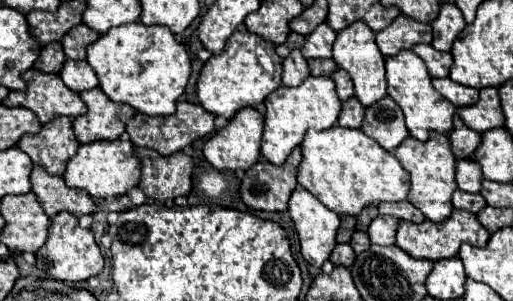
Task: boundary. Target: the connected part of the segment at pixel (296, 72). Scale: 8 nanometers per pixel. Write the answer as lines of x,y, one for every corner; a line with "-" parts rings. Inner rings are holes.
293,49
291,55
283,61
283,85
295,87
301,85
311,71
307,69
307,59
301,55
299,49

